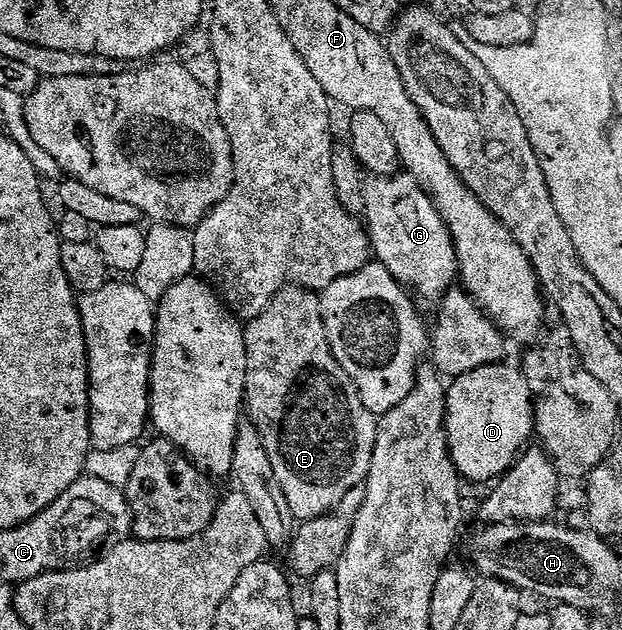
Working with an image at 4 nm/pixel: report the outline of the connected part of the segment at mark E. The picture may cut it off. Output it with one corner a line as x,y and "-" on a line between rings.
287,287
283,291
278,291
273,297
271,304
264,309
256,319
250,320
246,324
243,336
245,337
245,345
247,346
247,390
245,392
245,411
249,416
250,422
254,424
255,429
262,439
263,447
267,450
268,459
272,465
272,471
275,474
275,481
279,486
286,488
287,499
290,499
289,509
292,510
294,518
299,521
316,519
322,515
334,512
338,505
335,499
340,503
343,500
339,498
342,495
347,499
352,494
354,487
356,489
364,486
367,474
371,468
373,461
373,449
377,441
377,429
379,428
377,416
369,409
363,407
361,397
357,393
357,389
353,385
353,381
349,377
349,373
345,373
345,369
339,371
341,365
335,367
338,363
333,357
331,346
327,340
325,333
325,325
321,321
321,305
319,304
319,295
314,291
306,291
303,287

